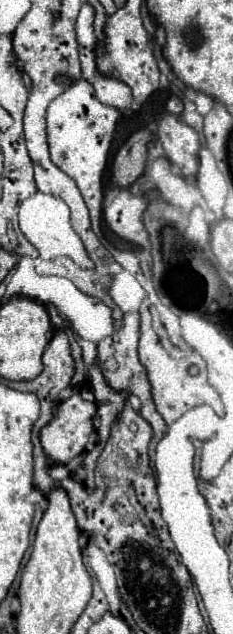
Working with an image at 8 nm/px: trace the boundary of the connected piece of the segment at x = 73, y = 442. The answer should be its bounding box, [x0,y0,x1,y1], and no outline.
[40,393,96,465]

